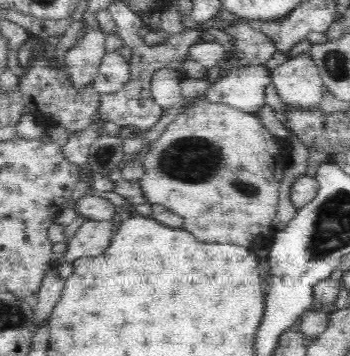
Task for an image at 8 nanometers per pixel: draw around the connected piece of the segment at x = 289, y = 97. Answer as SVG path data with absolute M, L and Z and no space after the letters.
M307 54L288 58L271 73L272 85L287 107L317 109L322 101L323 83L314 60Z

